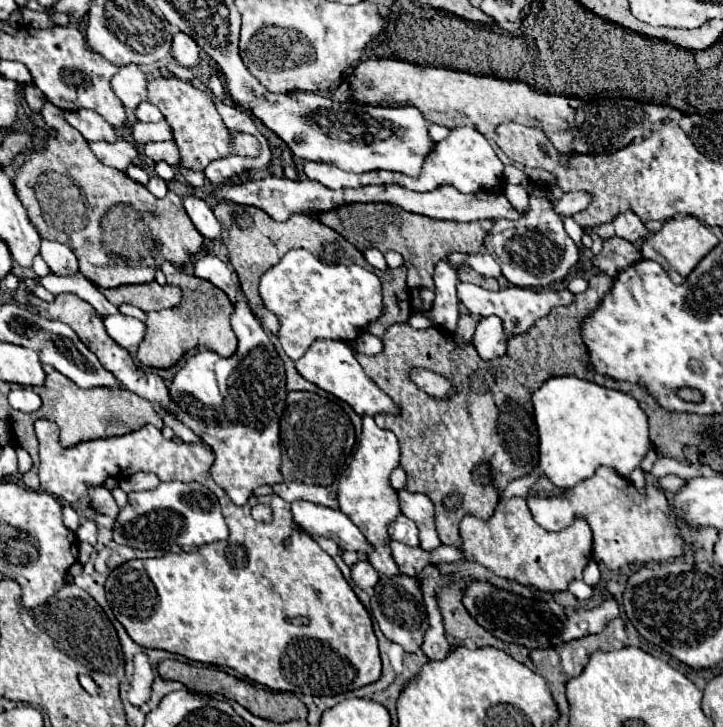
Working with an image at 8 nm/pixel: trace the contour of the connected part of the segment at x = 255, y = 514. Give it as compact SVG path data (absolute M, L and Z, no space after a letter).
M258 504L252 508L252 517L259 522L270 522L272 511L268 505Z

